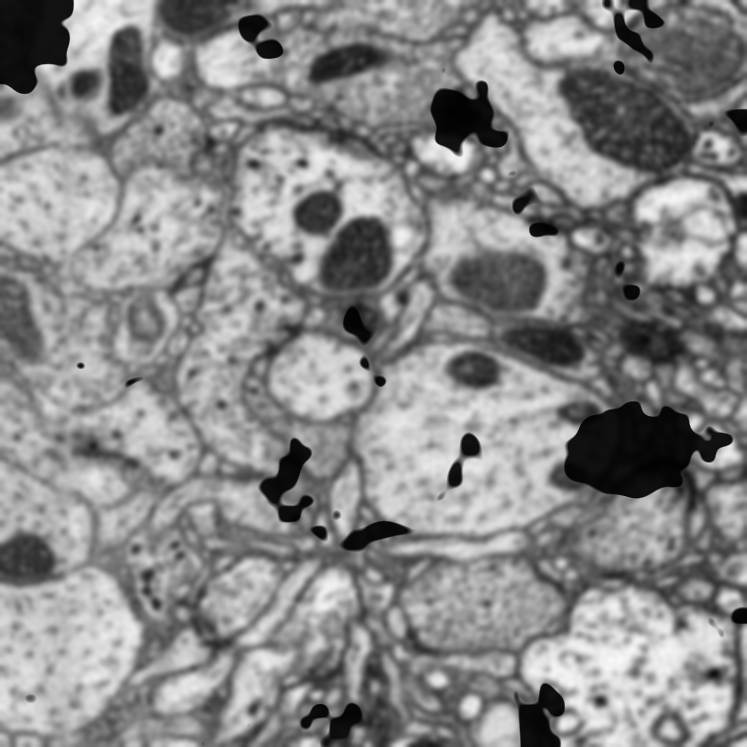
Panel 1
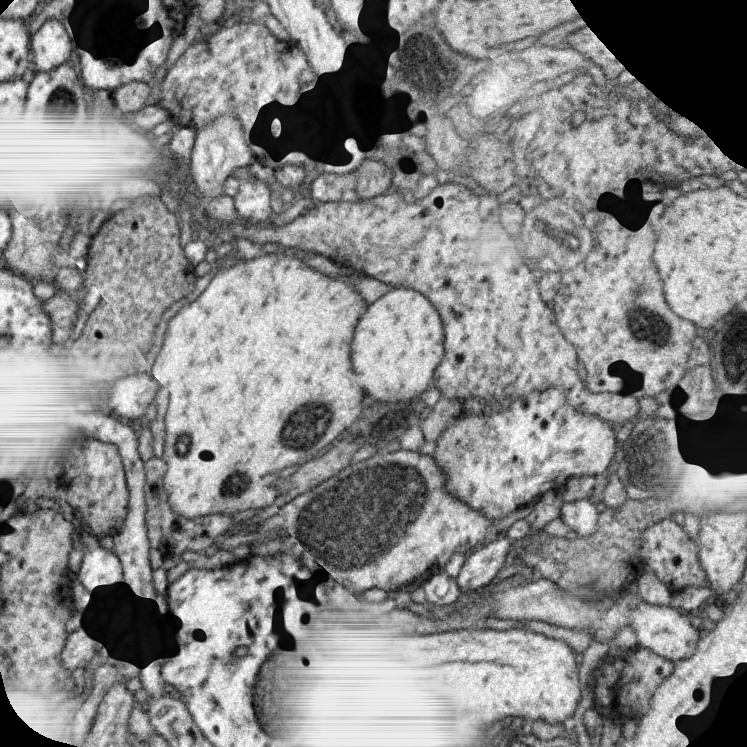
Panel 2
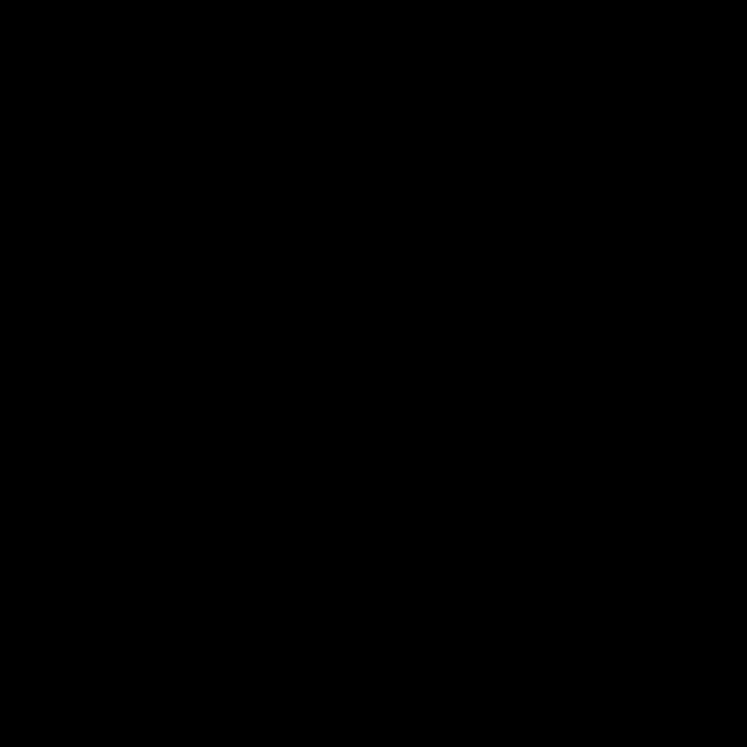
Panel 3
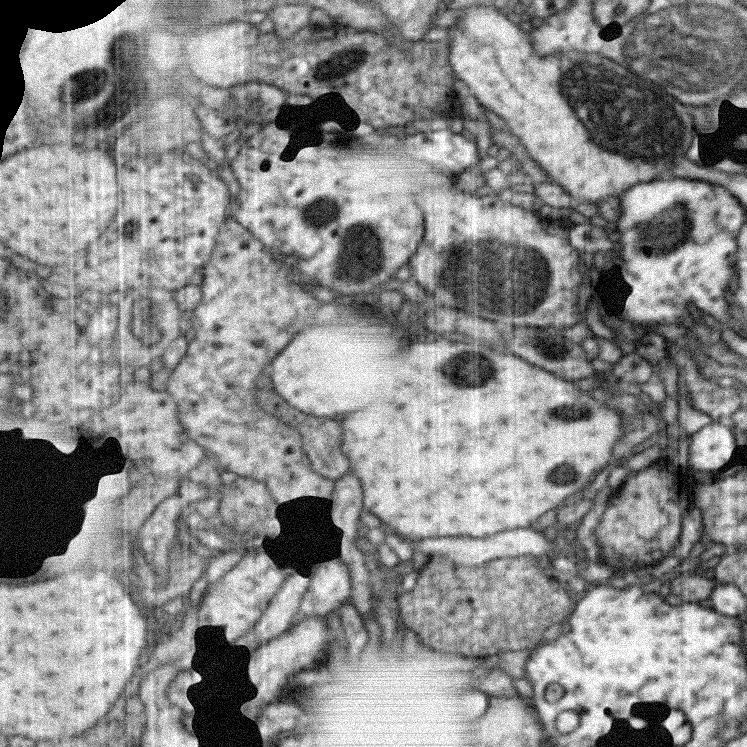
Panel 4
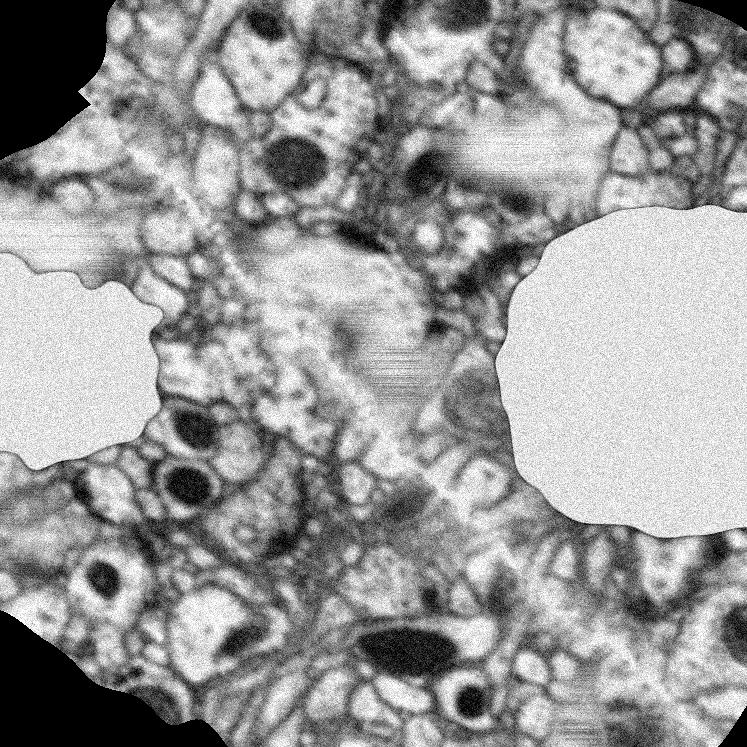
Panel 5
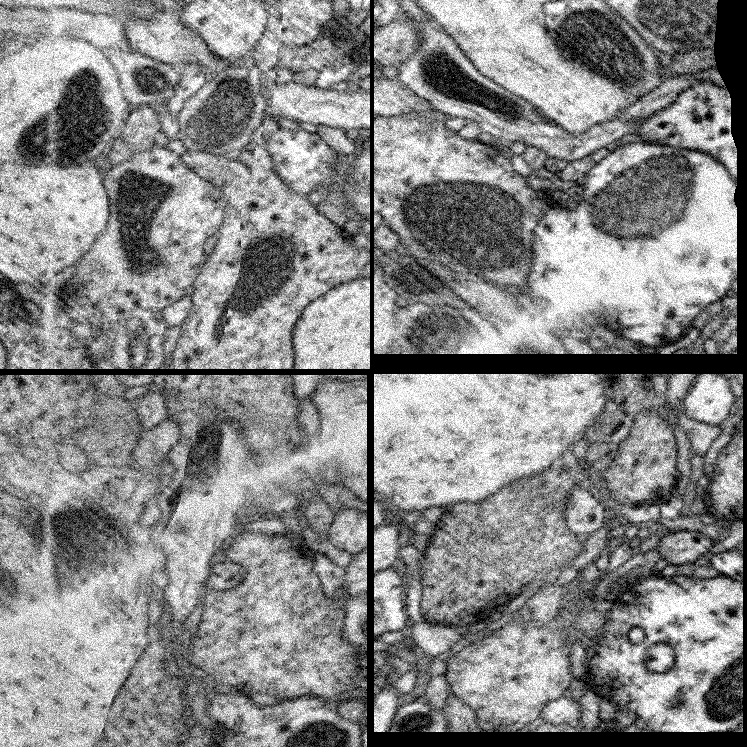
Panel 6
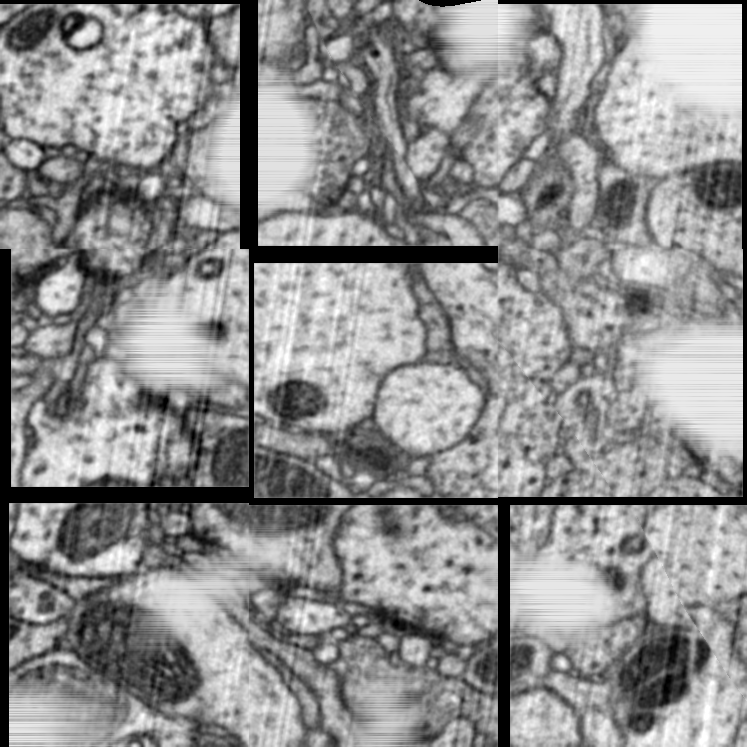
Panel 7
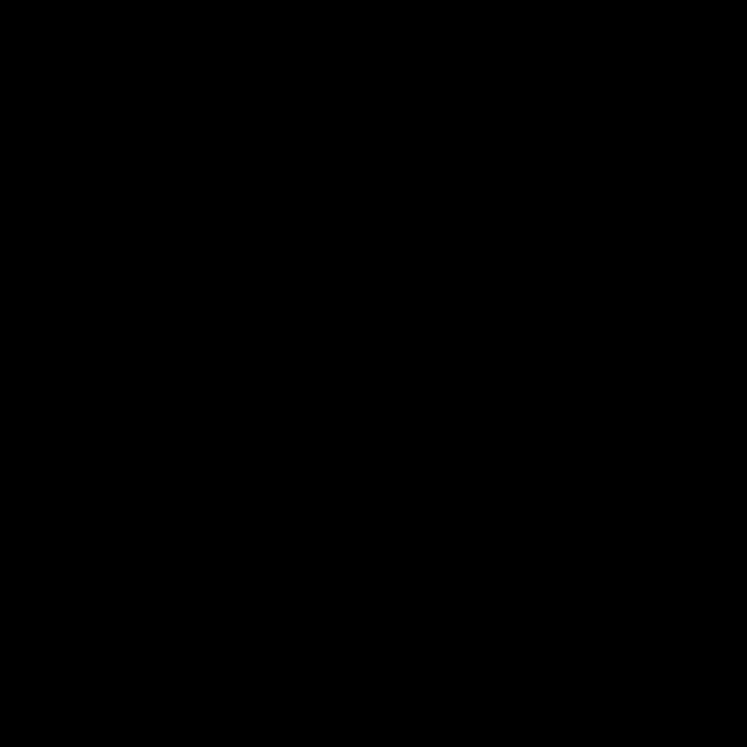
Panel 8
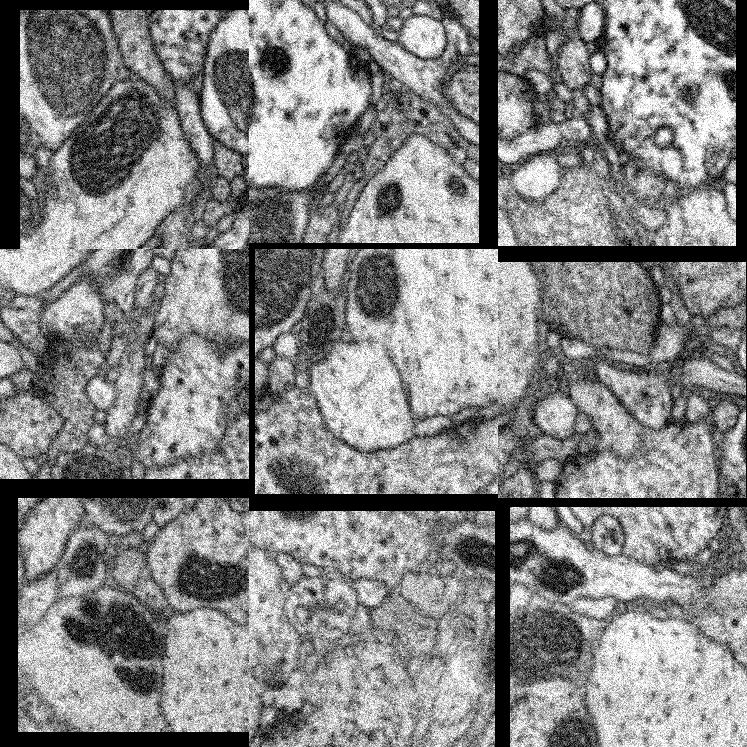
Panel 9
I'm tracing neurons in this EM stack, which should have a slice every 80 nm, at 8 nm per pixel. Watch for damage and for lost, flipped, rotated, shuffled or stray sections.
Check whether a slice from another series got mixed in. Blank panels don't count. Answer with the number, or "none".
5

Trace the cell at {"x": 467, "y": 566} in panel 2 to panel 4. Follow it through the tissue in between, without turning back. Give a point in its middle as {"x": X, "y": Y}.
{"x": 447, "y": 153}

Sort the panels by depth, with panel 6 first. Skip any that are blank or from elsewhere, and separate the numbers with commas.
6, 9, 2, 7, 4, 1

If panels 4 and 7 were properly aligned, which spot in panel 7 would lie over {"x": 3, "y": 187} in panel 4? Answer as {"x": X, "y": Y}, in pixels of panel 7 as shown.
{"x": 743, "y": 565}

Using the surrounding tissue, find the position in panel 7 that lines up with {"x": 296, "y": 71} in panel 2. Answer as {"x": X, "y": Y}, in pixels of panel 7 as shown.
{"x": 527, "y": 116}

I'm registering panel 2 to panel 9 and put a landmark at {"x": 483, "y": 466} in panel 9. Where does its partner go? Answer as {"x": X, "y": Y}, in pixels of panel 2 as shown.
{"x": 357, "y": 220}

